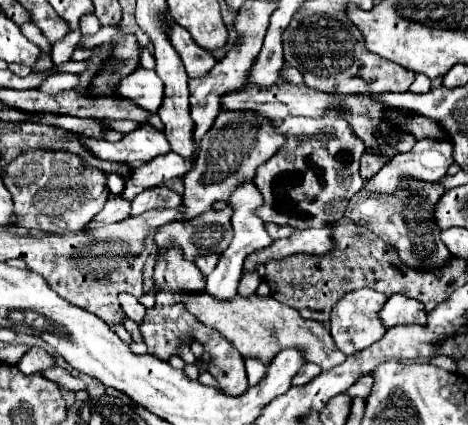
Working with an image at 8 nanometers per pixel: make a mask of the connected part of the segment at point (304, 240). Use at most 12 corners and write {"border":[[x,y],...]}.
{"border":[[332,228],[296,230],[248,256],[244,270],[296,252],[334,248]]}

